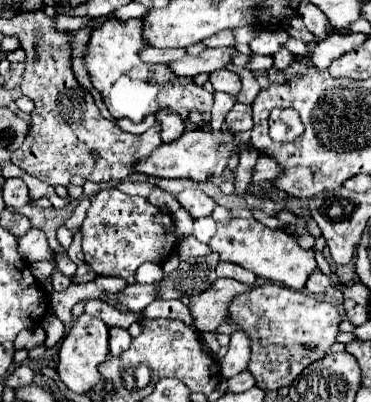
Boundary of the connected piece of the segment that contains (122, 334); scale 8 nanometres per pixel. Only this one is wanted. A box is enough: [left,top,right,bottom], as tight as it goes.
[110,327,130,355]

